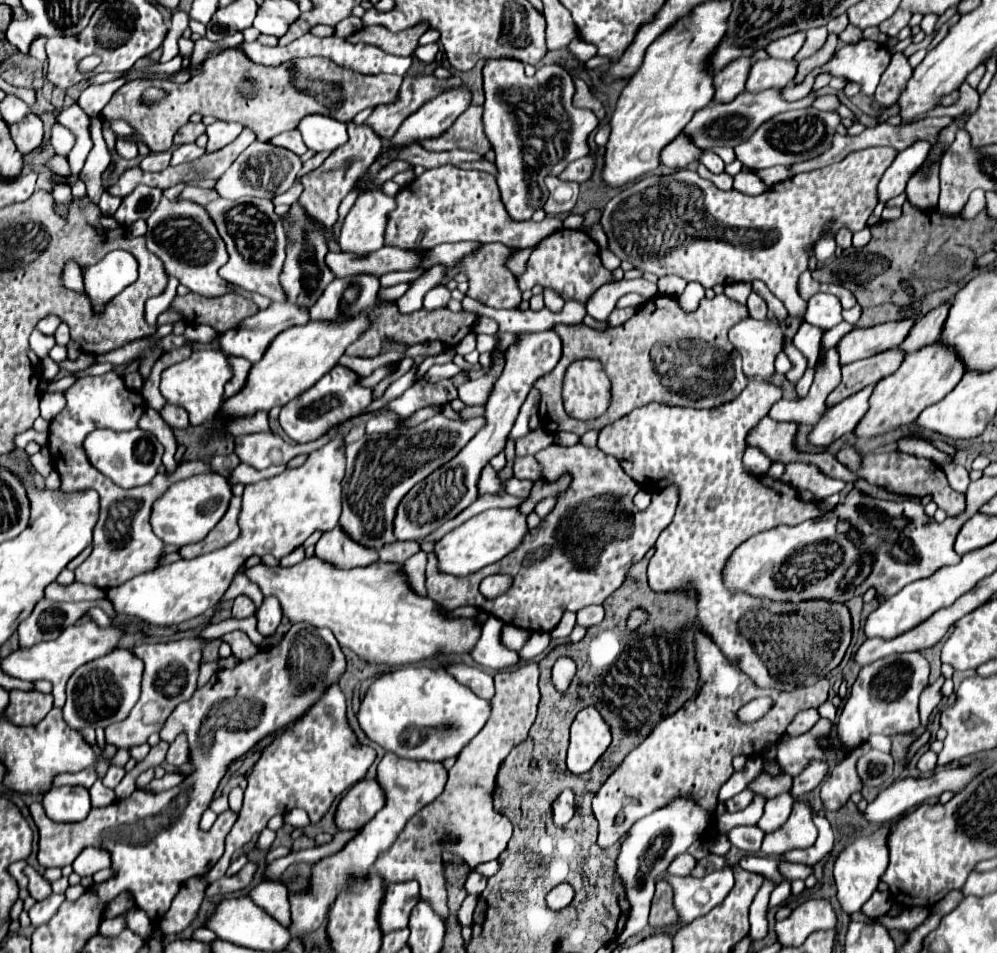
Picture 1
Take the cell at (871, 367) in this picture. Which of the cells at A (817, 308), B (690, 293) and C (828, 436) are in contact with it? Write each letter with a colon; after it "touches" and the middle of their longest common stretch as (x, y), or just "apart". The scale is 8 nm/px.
A: apart
B: apart
C: touches (851, 395)

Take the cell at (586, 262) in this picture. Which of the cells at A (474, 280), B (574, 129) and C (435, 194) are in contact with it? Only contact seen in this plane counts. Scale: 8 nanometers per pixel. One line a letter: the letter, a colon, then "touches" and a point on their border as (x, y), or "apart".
A: touches (517, 284)
B: apart
C: touches (546, 235)

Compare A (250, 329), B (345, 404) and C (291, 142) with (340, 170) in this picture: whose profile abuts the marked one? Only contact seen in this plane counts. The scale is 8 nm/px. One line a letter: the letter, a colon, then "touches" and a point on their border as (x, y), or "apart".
A: apart
B: apart
C: apart

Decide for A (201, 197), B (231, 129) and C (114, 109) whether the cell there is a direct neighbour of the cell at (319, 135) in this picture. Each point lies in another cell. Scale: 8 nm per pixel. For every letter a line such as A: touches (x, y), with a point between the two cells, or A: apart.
A: apart
B: apart
C: touches (323, 115)

